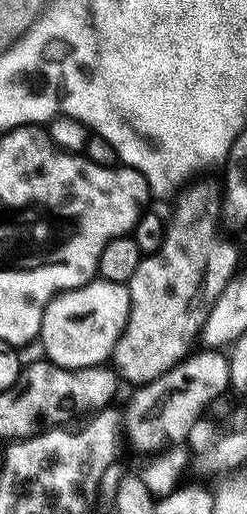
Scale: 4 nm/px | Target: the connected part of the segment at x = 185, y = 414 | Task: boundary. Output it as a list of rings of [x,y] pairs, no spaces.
[[[213,348],[202,349],[202,354],[198,352],[190,353],[189,357],[182,362],[172,366],[166,374],[159,376],[153,382],[146,382],[138,385],[137,390],[129,398],[129,407],[123,410],[123,430],[133,441],[133,446],[137,450],[149,450],[156,452],[165,449],[170,444],[181,444],[186,441],[185,437],[189,433],[194,433],[195,427],[200,423],[203,415],[208,411],[211,400],[215,396],[226,393],[229,386],[229,362],[224,358],[224,353]]]

